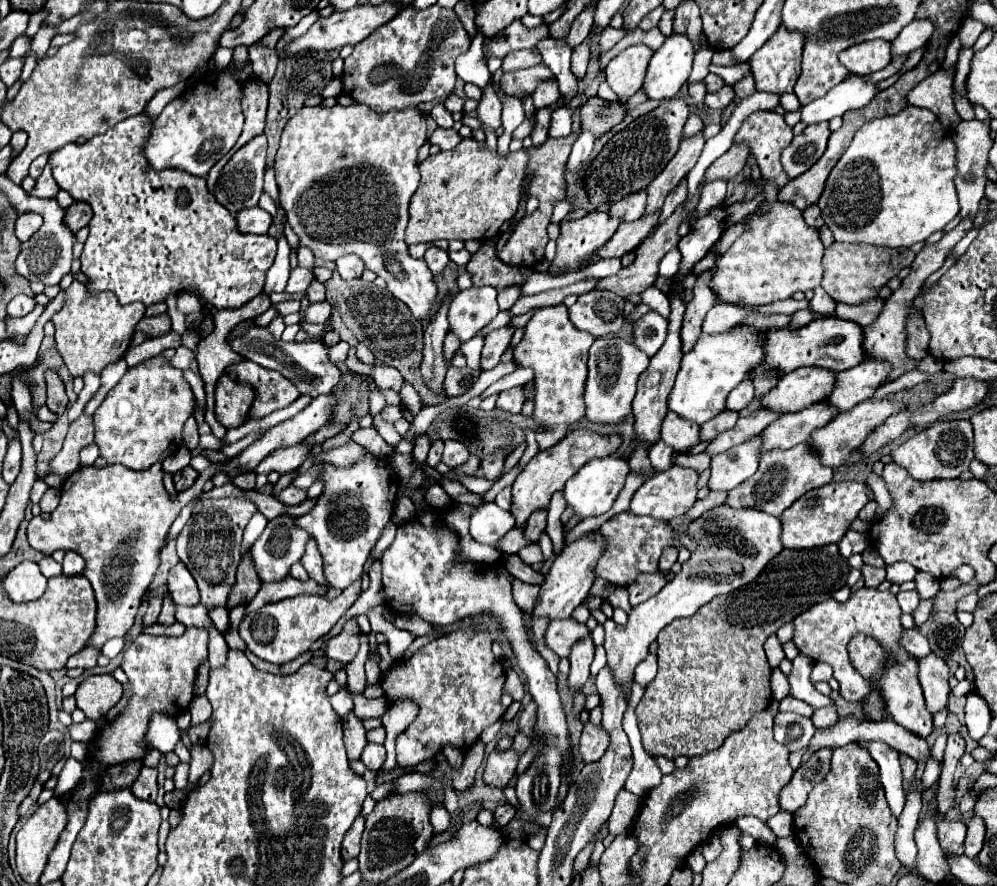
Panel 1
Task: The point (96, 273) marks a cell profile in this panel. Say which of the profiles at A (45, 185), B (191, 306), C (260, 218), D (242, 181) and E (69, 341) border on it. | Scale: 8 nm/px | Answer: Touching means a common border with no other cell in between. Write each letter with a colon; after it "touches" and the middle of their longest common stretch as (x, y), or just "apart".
A: touches (53, 176)
B: touches (191, 291)
C: touches (247, 233)
D: touches (221, 204)
E: touches (116, 296)

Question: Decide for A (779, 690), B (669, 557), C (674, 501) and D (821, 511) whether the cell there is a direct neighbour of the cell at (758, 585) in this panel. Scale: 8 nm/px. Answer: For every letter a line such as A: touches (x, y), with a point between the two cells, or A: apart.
A: touches (770, 683)
B: apart
C: apart
D: touches (810, 547)

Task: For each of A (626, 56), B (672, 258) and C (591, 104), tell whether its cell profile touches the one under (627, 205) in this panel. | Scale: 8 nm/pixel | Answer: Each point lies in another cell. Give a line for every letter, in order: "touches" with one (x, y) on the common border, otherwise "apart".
A: apart
B: apart
C: apart

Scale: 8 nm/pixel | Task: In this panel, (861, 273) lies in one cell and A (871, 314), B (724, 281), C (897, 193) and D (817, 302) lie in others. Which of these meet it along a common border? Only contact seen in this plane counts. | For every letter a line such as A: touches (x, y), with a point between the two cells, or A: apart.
A: touches (859, 302)
B: touches (822, 265)
C: touches (871, 244)
D: touches (828, 294)

